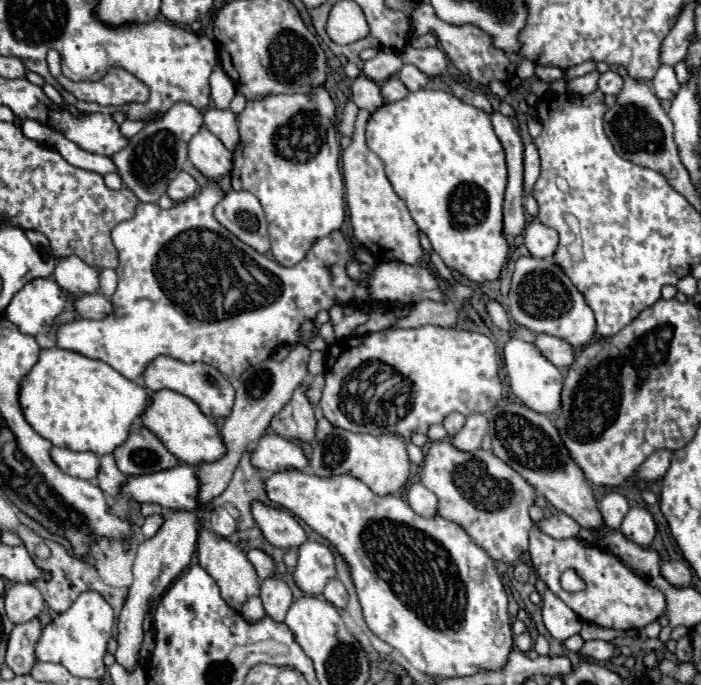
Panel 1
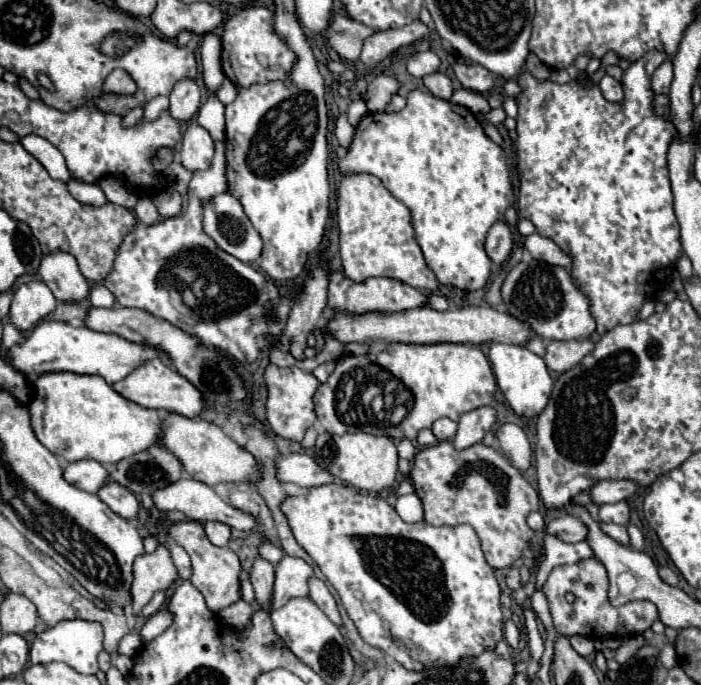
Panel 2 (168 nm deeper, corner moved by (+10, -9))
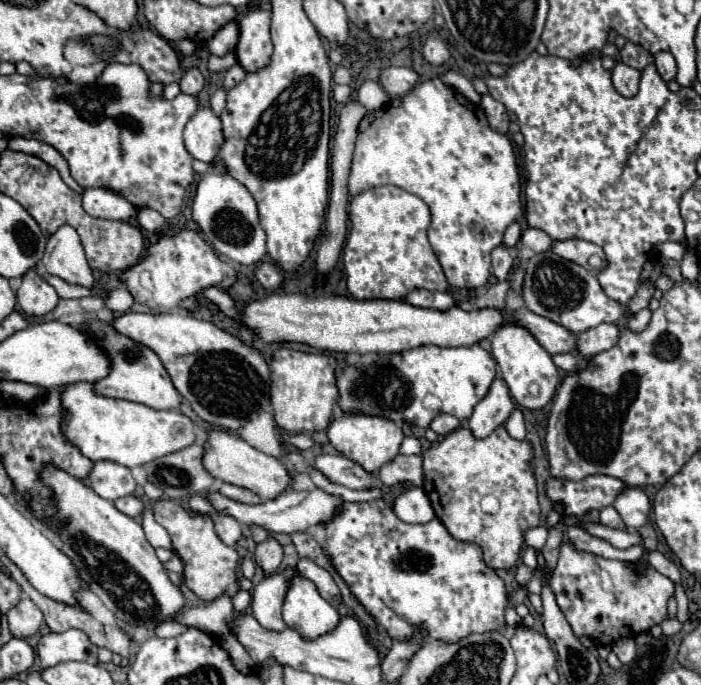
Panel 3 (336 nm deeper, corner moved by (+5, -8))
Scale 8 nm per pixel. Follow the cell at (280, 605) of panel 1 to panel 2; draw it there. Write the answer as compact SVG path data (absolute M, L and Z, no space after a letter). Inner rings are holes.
M256 556L250 570L250 580L256 590L256 600L260 602L262 608L268 608L272 598L272 586L274 586L274 566L262 556Z

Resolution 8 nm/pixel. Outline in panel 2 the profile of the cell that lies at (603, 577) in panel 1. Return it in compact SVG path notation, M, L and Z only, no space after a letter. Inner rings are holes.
M588 558L576 564L556 566L550 572L548 580L544 582L542 590L550 604L554 628L564 636L582 634L582 636L594 636L594 638L600 638L600 636L626 638L626 636L642 634L658 618L658 608L648 600L634 600L634 602L626 602L624 606L614 608L608 602L606 568L598 558ZM568 594L574 596L574 602L568 602Z

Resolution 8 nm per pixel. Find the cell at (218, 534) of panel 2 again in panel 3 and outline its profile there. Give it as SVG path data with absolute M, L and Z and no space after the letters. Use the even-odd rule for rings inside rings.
M217 515L215 533L225 545L235 545L241 537L241 525L235 519L231 519L229 515Z

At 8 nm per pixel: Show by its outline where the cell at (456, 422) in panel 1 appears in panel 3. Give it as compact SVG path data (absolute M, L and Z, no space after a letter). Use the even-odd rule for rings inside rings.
M439 415L439 417L435 417L433 423L431 423L431 429L433 429L435 433L439 433L441 437L449 435L451 431L455 431L455 429L459 429L459 427L461 427L461 421L459 421L457 417L453 417L453 415Z

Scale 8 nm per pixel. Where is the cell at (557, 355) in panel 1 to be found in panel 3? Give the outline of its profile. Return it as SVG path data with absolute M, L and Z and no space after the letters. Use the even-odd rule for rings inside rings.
M603 323L595 329L583 331L577 335L577 353L583 359L589 359L617 343L619 337L619 327L615 323Z

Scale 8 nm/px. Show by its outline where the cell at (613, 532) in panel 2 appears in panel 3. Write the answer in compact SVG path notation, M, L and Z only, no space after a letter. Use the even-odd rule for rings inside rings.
M613 507L601 509L601 523L607 527L613 527L613 529L625 529L625 523L621 521L619 513Z

